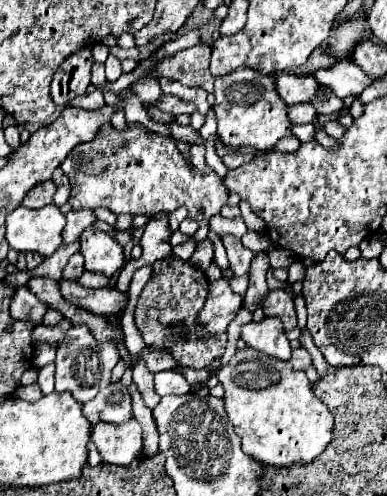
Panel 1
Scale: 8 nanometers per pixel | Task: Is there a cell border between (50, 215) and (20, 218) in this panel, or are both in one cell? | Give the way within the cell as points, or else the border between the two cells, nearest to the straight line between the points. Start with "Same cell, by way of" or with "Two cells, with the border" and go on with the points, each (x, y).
Same cell, by way of (37, 223)

